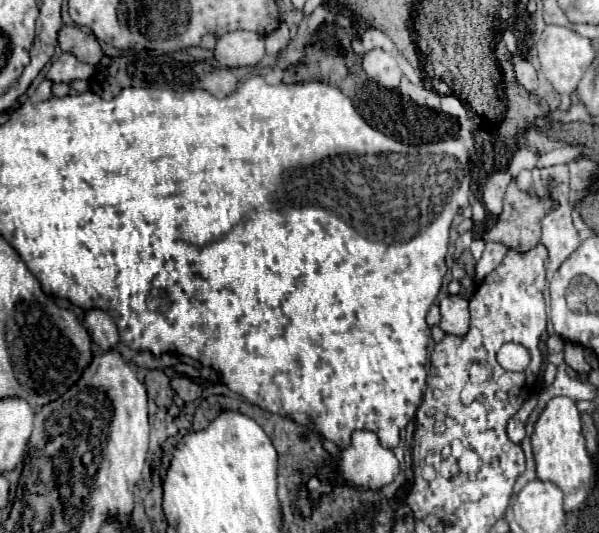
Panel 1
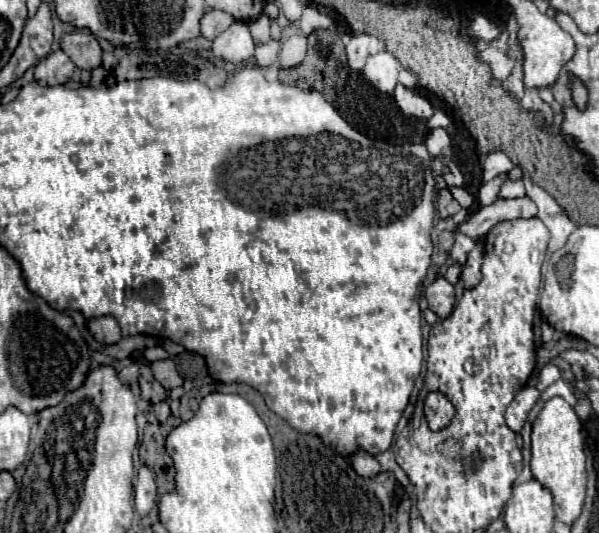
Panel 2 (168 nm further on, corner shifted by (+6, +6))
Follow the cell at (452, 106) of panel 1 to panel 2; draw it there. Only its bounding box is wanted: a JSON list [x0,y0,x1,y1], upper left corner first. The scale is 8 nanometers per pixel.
[427,109,453,129]

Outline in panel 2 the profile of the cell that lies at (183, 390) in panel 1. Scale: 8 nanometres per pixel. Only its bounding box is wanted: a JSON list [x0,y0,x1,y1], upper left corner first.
[150,357,182,391]

